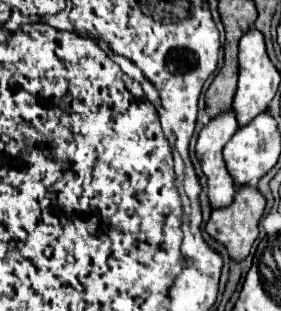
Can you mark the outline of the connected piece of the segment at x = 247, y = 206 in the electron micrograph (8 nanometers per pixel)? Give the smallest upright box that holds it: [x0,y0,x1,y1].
[205,186,265,262]

